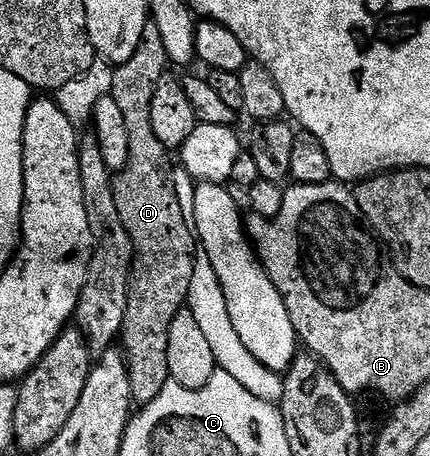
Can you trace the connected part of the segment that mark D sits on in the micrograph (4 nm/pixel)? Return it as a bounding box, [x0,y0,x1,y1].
[111,21,195,405]

